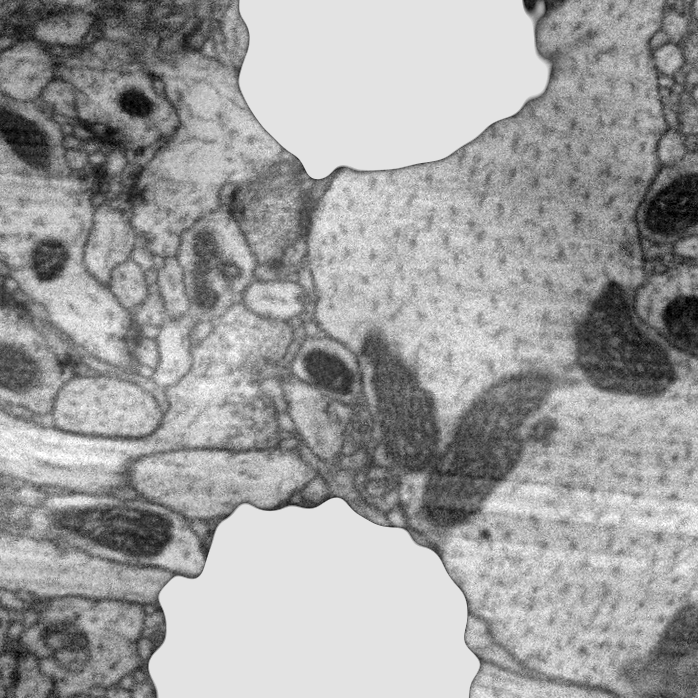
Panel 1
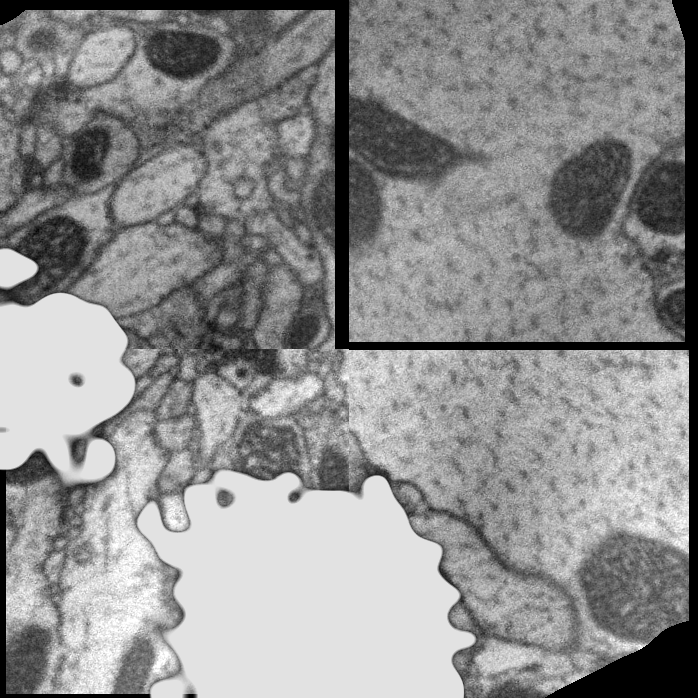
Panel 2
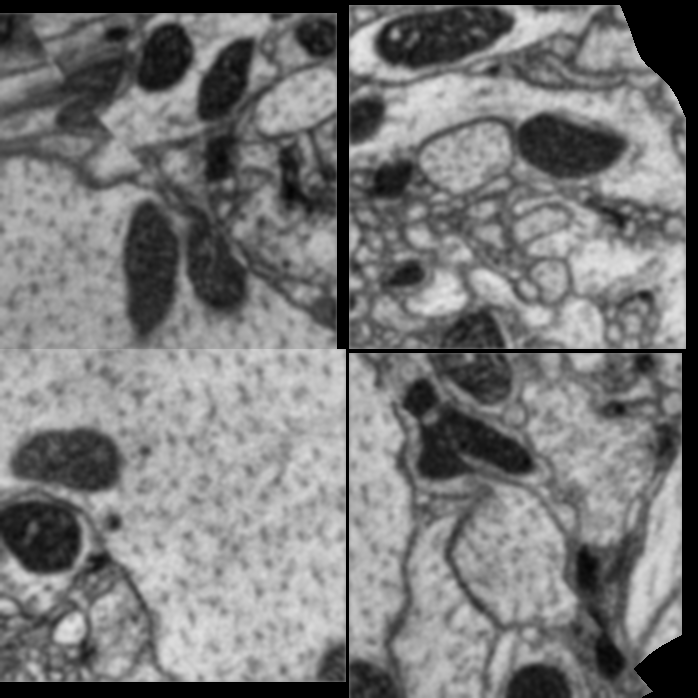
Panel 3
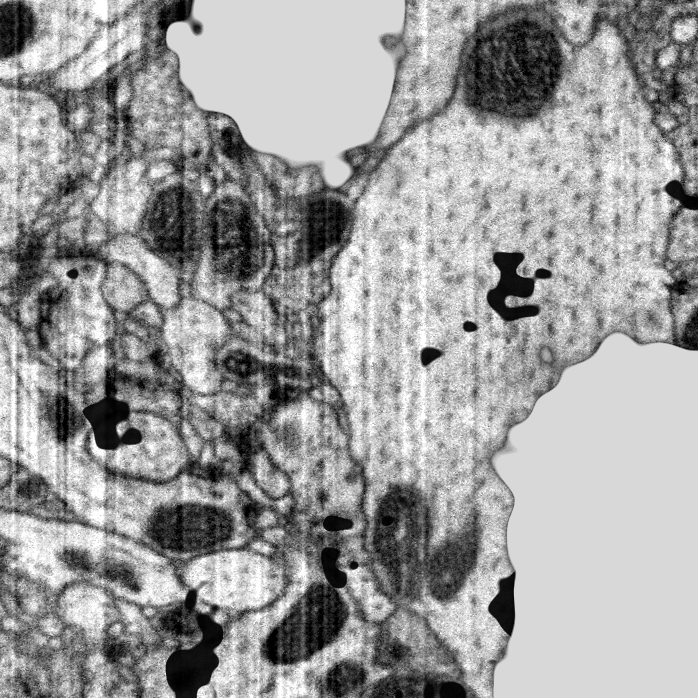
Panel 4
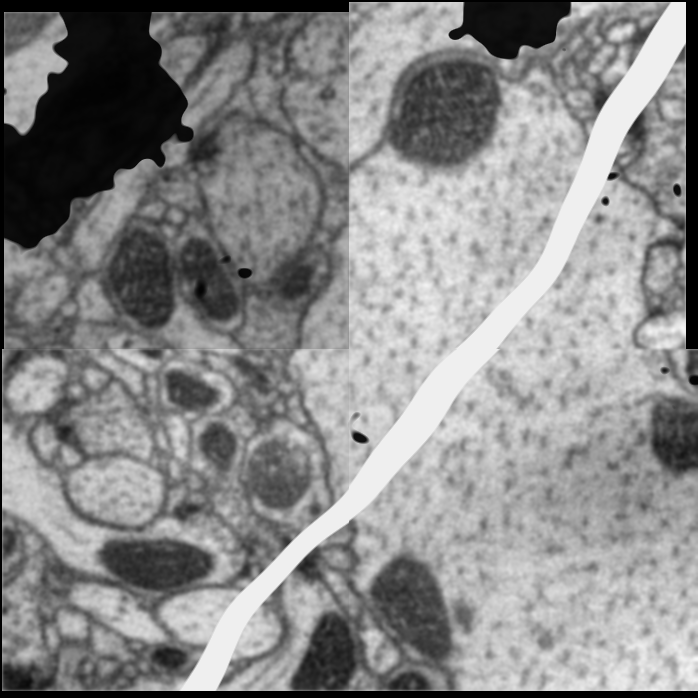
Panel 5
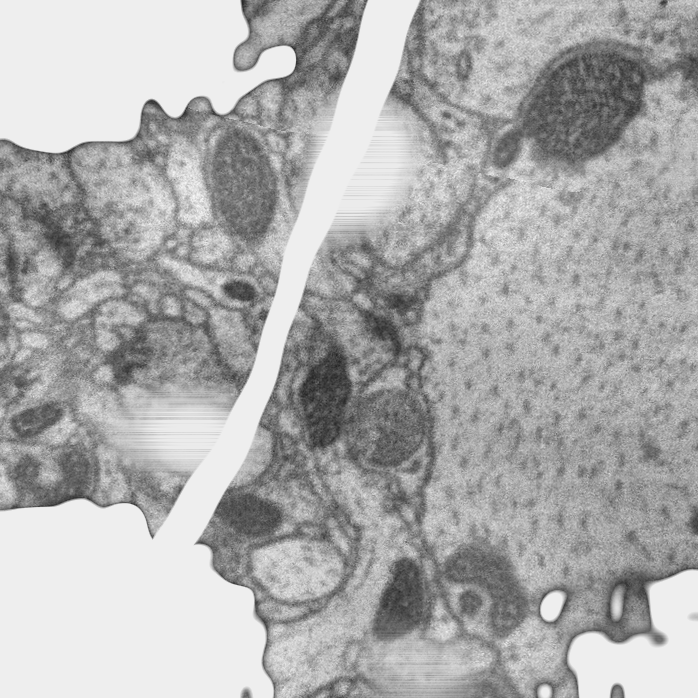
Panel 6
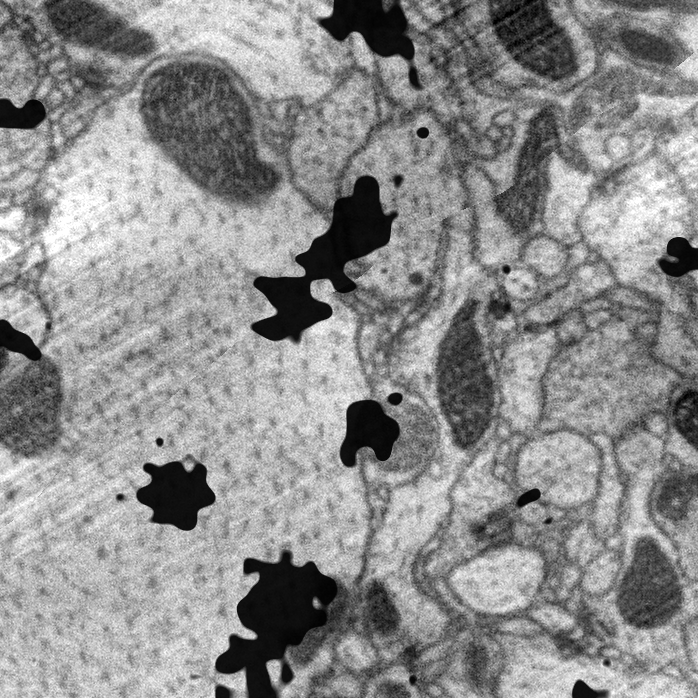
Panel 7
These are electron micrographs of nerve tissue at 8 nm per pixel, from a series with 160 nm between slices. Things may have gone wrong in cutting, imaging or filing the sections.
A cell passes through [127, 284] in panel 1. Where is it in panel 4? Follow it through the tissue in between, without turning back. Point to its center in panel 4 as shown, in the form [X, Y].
[124, 289]

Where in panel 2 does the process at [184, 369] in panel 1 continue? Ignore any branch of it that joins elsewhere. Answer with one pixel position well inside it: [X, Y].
[219, 402]

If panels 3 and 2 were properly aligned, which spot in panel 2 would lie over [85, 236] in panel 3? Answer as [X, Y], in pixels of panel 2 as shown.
[371, 50]

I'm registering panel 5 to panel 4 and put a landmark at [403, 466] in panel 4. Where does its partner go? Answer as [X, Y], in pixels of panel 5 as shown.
[412, 506]

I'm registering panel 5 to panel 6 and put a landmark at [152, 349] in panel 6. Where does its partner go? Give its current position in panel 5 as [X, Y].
[51, 410]

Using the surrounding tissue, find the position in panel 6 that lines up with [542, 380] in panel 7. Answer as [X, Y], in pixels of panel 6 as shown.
[217, 357]

